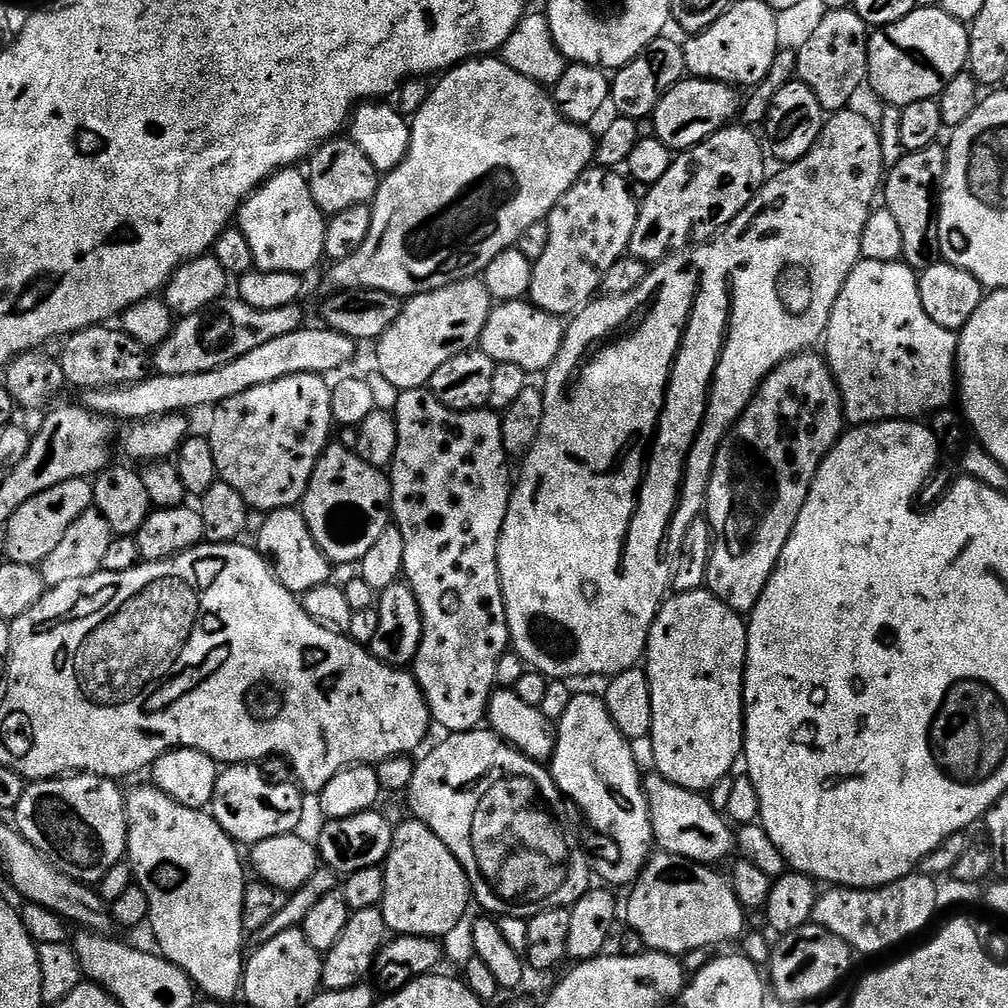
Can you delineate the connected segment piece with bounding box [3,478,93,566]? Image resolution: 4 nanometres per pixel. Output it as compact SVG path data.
M85 478L82 480L71 480L62 482L26 502L14 515L9 518L3 529L6 534L7 559L14 564L39 565L40 561L47 558L50 550L62 542L66 530L82 518L93 507L92 502L93 481Z

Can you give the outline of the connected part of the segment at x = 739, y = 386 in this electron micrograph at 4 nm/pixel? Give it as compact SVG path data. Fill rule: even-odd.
M845 110L833 112L827 117L824 132L820 135L820 140L812 149L810 154L806 154L798 162L783 165L776 177L765 179L764 184L756 191L756 197L748 203L731 222L713 239L711 242L697 244L691 248L685 248L679 252L673 252L671 256L664 257L649 271L648 277L638 286L638 290L630 290L630 294L621 296L601 295L584 305L579 312L575 313L567 321L564 337L562 338L562 350L558 350L558 358L549 366L546 375L543 377L542 391L544 393L544 417L542 418L542 430L538 438L533 442L523 457L524 469L520 472L520 481L515 481L512 496L508 499L508 509L504 525L500 531L500 541L498 542L498 570L500 571L500 585L504 595L504 605L506 606L506 618L508 619L508 635L511 647L516 648L516 652L525 660L529 669L542 673L553 681L571 681L571 676L604 676L611 678L617 676L619 672L625 672L637 667L645 659L648 647L648 632L652 629L652 624L656 621L656 616L660 613L660 605L664 603L672 587L672 570L676 566L676 559L682 550L682 538L686 538L686 530L690 530L690 522L694 522L696 516L705 511L708 498L708 483L712 467L716 461L716 452L720 448L720 443L724 437L731 433L735 423L739 420L746 406L752 400L752 395L760 389L760 384L769 374L782 362L786 362L791 356L799 356L800 353L815 349L824 339L824 332L828 329L830 314L834 310L834 302L838 302L838 294L842 294L842 286L846 286L846 278L850 278L850 270L860 263L862 257L860 246L862 244L862 230L866 230L866 222L874 210L878 197L882 192L882 185L886 179L886 163L884 164L884 144L880 141L880 132L863 116L860 112Z

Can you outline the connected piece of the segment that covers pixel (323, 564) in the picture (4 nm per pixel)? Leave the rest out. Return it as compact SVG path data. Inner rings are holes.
M283 508L277 512L269 512L263 517L264 525L254 541L261 556L268 561L276 580L286 586L286 590L302 594L306 590L314 590L314 586L322 586L333 579L333 561L314 542L314 534L310 534L303 511L296 508Z

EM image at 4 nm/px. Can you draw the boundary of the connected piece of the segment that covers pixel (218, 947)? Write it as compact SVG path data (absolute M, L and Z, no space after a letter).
M148 782L138 785L137 788L127 789L124 805L126 806L126 818L128 819L128 851L126 856L134 869L135 883L146 894L146 902L148 903L146 924L147 927L152 927L152 936L156 939L157 946L155 945L155 947L158 949L159 955L169 960L174 966L182 969L190 977L197 989L203 995L205 992L210 999L232 1000L235 996L239 997L242 992L244 966L246 963L246 951L244 952L246 933L242 926L242 898L246 887L246 879L244 880L246 864L245 861L244 864L240 861L239 850L241 851L241 849L238 847L237 841L228 836L226 830L222 830L222 826L213 818L211 811L182 806L174 798L167 796L161 788L157 788Z

